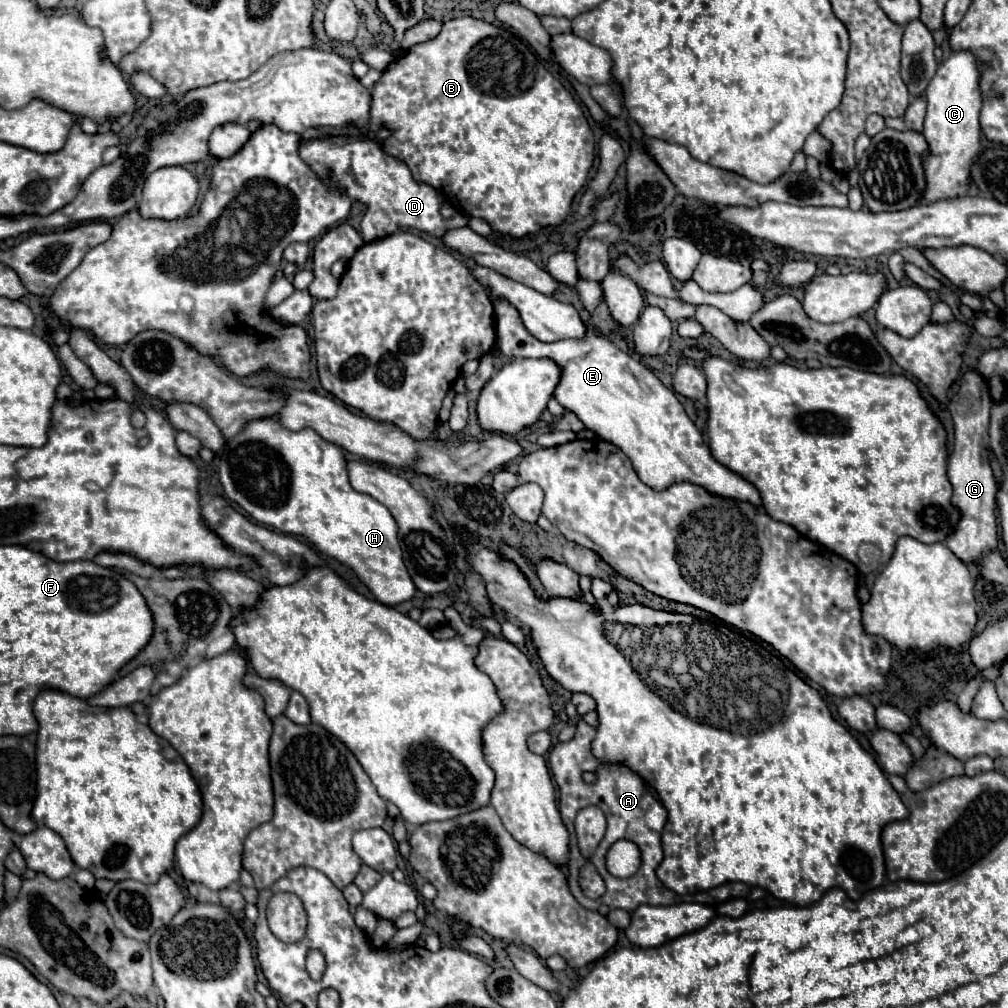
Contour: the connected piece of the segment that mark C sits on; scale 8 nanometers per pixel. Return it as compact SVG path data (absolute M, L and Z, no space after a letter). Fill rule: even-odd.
M953 51L937 69L935 77L927 87L927 117L923 135L929 143L929 155L925 157L927 189L921 203L937 199L959 197L967 193L969 167L979 153L979 111L981 111L981 89L979 81L989 63L979 61L973 51Z

